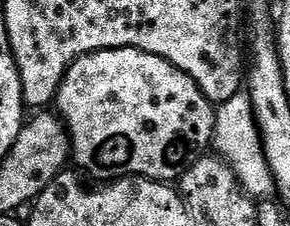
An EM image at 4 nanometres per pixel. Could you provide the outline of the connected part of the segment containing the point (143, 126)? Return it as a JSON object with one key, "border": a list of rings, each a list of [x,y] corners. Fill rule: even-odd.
{"border":[[[134,47],[92,51],[77,56],[66,69],[55,95],[62,110],[62,122],[70,123],[67,139],[69,135],[73,163],[85,171],[117,171],[113,173],[121,177],[173,181],[186,166],[189,143],[208,144],[213,134],[214,104],[205,99],[200,89],[173,65],[158,55]]]}

